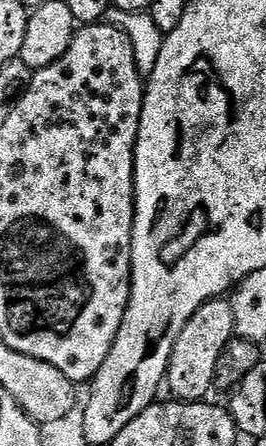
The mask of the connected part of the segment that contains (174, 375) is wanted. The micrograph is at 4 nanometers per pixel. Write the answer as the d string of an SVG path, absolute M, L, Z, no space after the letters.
M214 300L203 304L187 320L187 324L179 332L173 345L169 373L167 375L167 390L174 399L183 402L200 402L206 397L205 393L214 389L217 380L217 365L223 356L223 348L235 336L233 325L233 303L229 300Z

